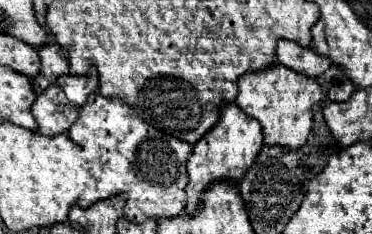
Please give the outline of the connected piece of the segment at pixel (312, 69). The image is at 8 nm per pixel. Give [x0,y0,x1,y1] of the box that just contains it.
[277,42,331,78]

